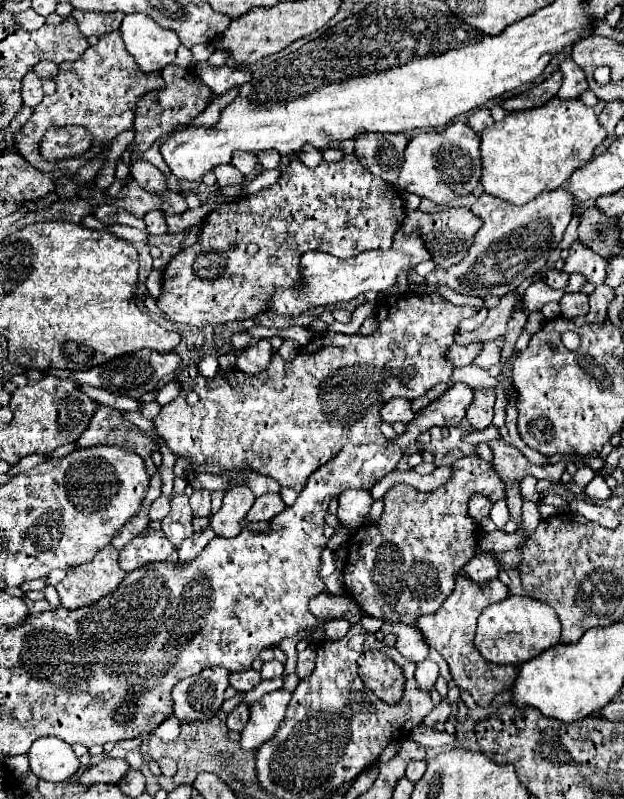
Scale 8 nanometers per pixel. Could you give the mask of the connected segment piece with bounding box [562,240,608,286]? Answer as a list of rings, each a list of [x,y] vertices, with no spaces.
[[[576,240],[570,246],[570,256],[566,258],[566,266],[562,272],[566,274],[580,272],[586,276],[588,282],[592,282],[594,286],[600,286],[606,280],[606,266],[608,266],[608,260],[604,260],[602,256],[598,256],[596,252],[592,252],[590,248],[586,248]]]

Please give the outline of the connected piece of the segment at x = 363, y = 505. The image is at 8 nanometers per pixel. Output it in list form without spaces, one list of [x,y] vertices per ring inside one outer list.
[[[346,490],[338,496],[340,508],[338,508],[338,518],[344,526],[348,528],[358,528],[364,518],[368,516],[374,498],[370,494],[370,490]]]

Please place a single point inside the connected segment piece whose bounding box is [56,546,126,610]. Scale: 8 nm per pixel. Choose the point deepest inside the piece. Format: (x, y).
(87, 583)

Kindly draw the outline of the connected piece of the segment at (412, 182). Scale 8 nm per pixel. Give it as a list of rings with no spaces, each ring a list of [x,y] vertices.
[[[462,122],[450,124],[442,132],[420,132],[406,146],[406,162],[400,170],[396,184],[402,192],[430,198],[436,204],[448,204],[458,196],[466,196],[478,186],[478,180],[480,180],[480,150],[478,150],[478,146],[480,146],[480,136],[468,124],[462,124]]]

